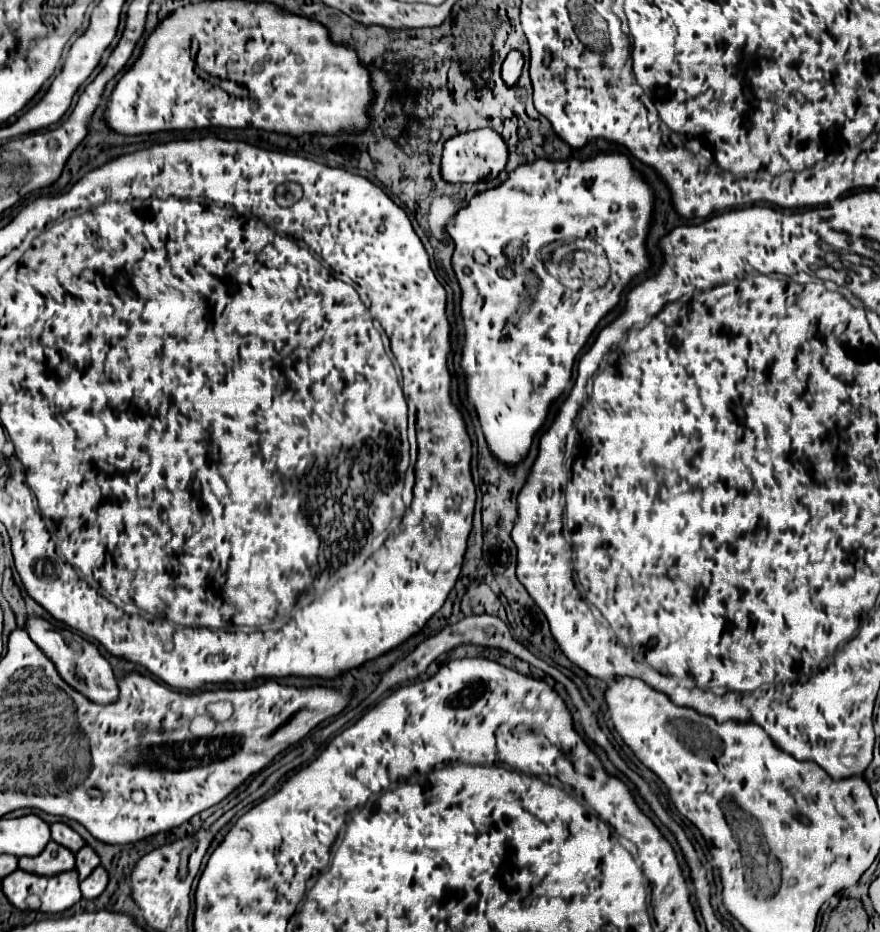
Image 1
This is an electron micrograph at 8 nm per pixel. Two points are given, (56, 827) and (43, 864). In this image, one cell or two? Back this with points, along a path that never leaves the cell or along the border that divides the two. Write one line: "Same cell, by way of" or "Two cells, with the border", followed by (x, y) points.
Two cells, with the border (52, 839), (55, 842), (61, 844), (61, 846), (66, 846), (69, 850), (71, 850), (71, 852), (75, 853)

